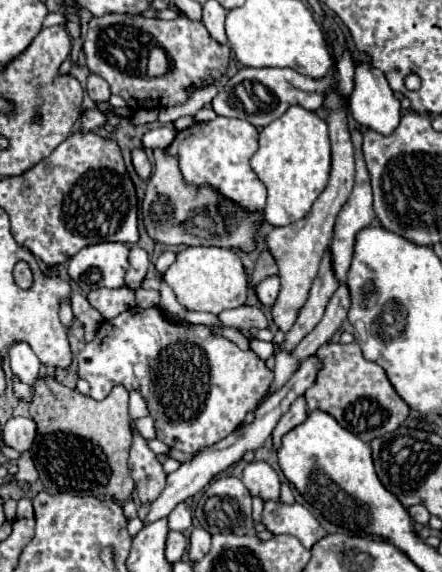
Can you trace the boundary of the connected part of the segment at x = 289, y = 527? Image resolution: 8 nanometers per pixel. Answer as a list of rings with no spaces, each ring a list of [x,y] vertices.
[[[267,500],[261,514],[261,524],[271,534],[291,534],[299,538],[305,548],[311,548],[317,540],[321,540],[327,532],[315,520],[315,516],[301,504],[283,504]]]

